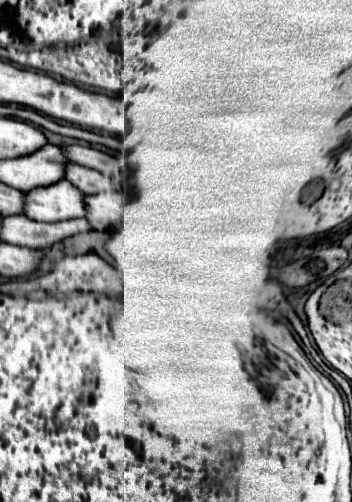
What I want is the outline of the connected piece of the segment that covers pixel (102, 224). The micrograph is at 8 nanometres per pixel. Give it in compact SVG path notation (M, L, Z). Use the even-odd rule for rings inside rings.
M106 192L96 196L86 196L86 220L94 226L94 230L102 232L116 232L120 224L120 214L124 208L124 194L120 192Z

